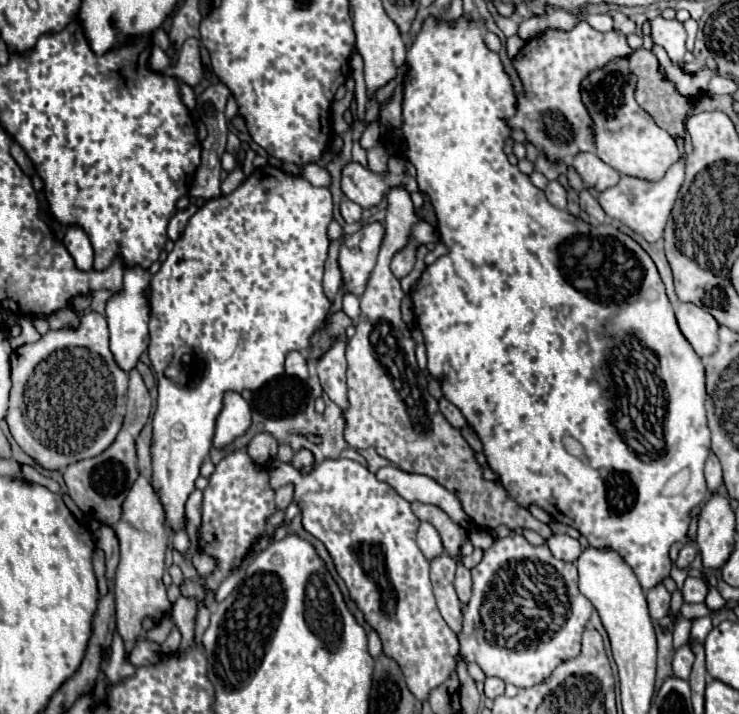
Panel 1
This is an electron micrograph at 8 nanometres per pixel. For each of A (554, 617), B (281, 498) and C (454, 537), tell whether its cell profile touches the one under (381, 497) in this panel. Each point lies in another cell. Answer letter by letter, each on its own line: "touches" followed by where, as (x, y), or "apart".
A: touches (458, 647)
B: touches (287, 485)
C: touches (414, 514)

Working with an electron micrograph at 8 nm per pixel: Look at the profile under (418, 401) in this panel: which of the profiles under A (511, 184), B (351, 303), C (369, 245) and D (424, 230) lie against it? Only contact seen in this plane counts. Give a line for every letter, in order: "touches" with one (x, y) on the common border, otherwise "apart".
A: touches (511, 497)
B: touches (359, 308)
C: touches (376, 258)
D: touches (412, 228)

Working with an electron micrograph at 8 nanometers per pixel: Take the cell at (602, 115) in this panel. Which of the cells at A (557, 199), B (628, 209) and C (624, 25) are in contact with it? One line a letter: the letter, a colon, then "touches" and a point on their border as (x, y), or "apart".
A: apart
B: touches (658, 178)
C: apart

